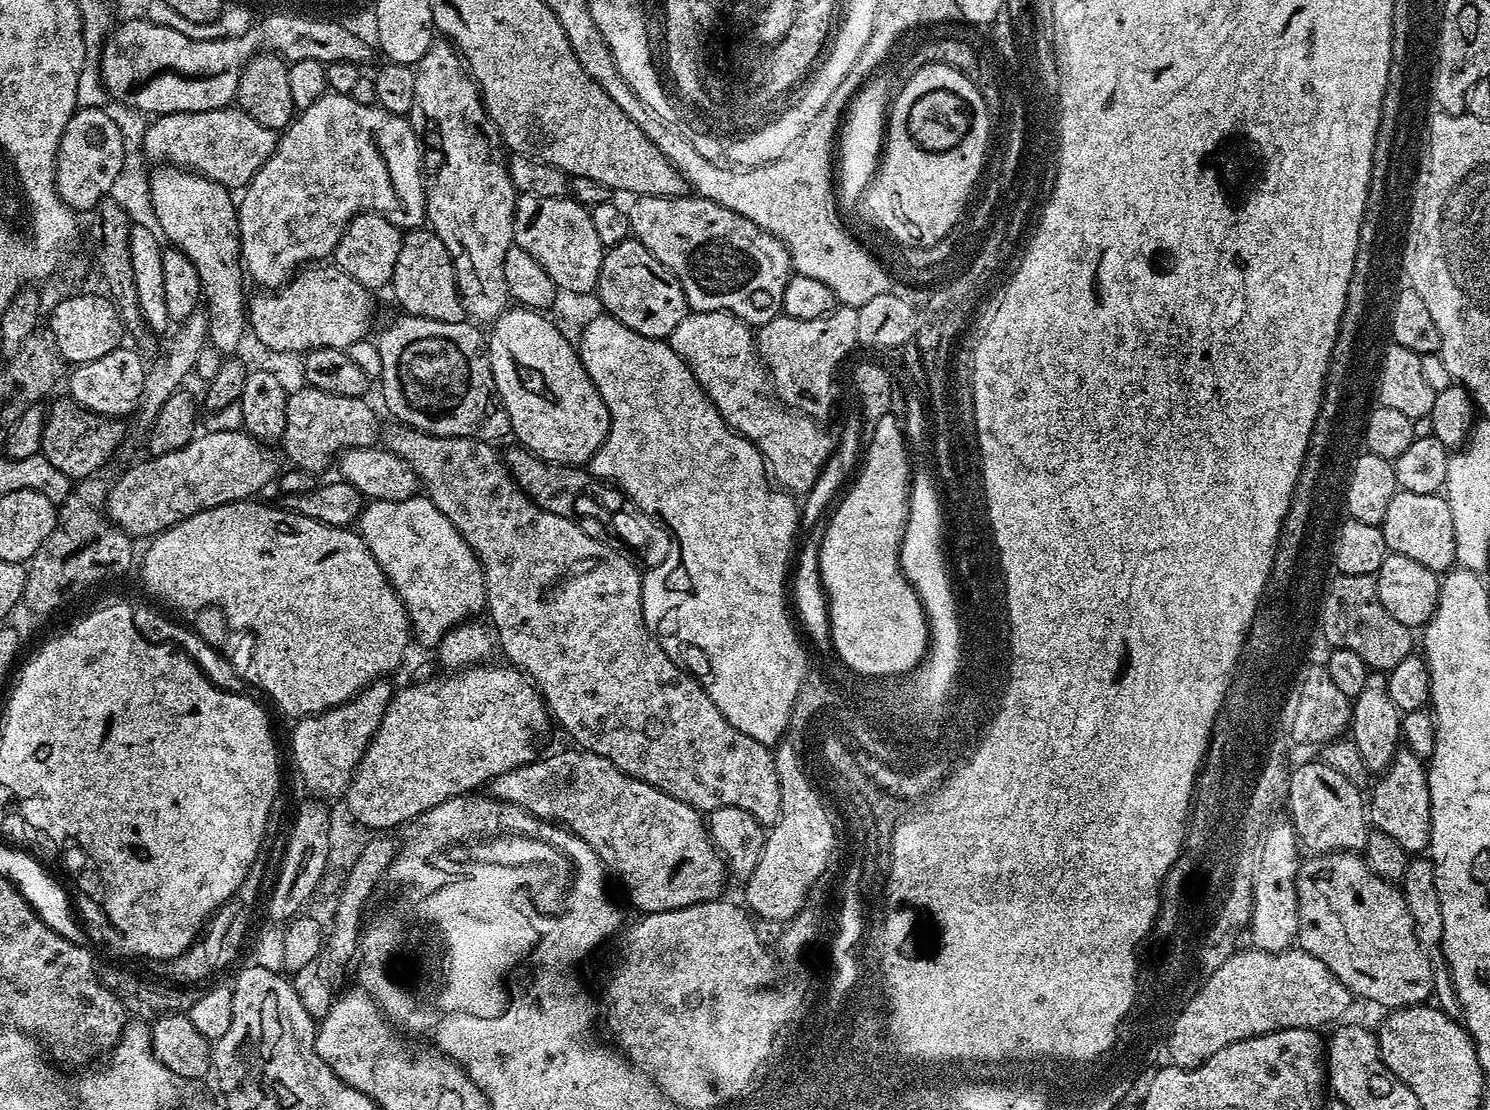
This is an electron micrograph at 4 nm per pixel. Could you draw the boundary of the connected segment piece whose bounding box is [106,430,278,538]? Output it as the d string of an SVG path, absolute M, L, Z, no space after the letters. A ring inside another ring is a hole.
M243 430L197 435L188 443L187 448L174 448L170 452L153 455L153 460L144 460L141 464L134 465L129 472L122 473L120 481L107 489L107 517L116 527L133 538L151 538L202 510L255 497L255 492L262 491L278 476L276 460L267 450L269 449L263 443L253 439Z

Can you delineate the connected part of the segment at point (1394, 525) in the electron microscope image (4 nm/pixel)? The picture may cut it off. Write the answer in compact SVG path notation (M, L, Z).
M1397 491L1396 496L1390 498L1386 518L1379 525L1389 553L1410 558L1437 574L1447 573L1456 564L1454 518L1450 518L1450 506L1443 495Z

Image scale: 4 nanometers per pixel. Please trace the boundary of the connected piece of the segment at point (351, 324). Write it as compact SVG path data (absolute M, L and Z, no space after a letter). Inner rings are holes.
M312 266L292 279L283 288L265 291L264 296L251 297L246 308L246 324L256 335L257 345L268 351L290 351L307 354L312 349L339 348L348 349L354 342L369 339L372 328L372 296L369 289L364 288L354 278L347 276L335 266Z

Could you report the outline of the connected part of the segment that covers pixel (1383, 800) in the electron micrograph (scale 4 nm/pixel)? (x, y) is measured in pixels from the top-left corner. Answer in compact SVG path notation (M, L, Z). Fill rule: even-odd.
M1406 746L1399 747L1391 763L1388 764L1383 774L1377 779L1379 780L1372 792L1368 802L1368 818L1377 831L1387 835L1390 839L1400 845L1407 854L1420 854L1429 847L1431 843L1432 831L1432 809L1434 802L1430 798L1430 786L1428 778L1424 770L1425 763L1420 761Z

